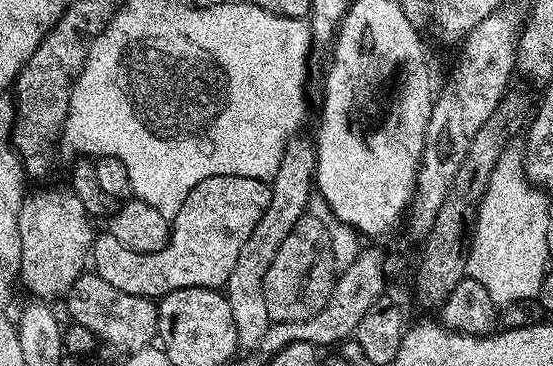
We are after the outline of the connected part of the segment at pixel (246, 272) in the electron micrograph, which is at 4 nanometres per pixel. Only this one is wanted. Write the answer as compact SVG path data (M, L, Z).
M290 142L278 168L278 174L270 182L272 193L266 214L254 226L254 234L246 238L246 246L238 250L238 262L234 262L234 274L230 274L226 285L226 295L230 302L230 314L234 314L234 330L238 330L238 342L244 350L259 349L262 338L269 326L266 310L266 270L278 254L278 246L286 242L286 234L294 230L294 222L309 211L314 199L314 177L316 174L316 150L311 143Z

